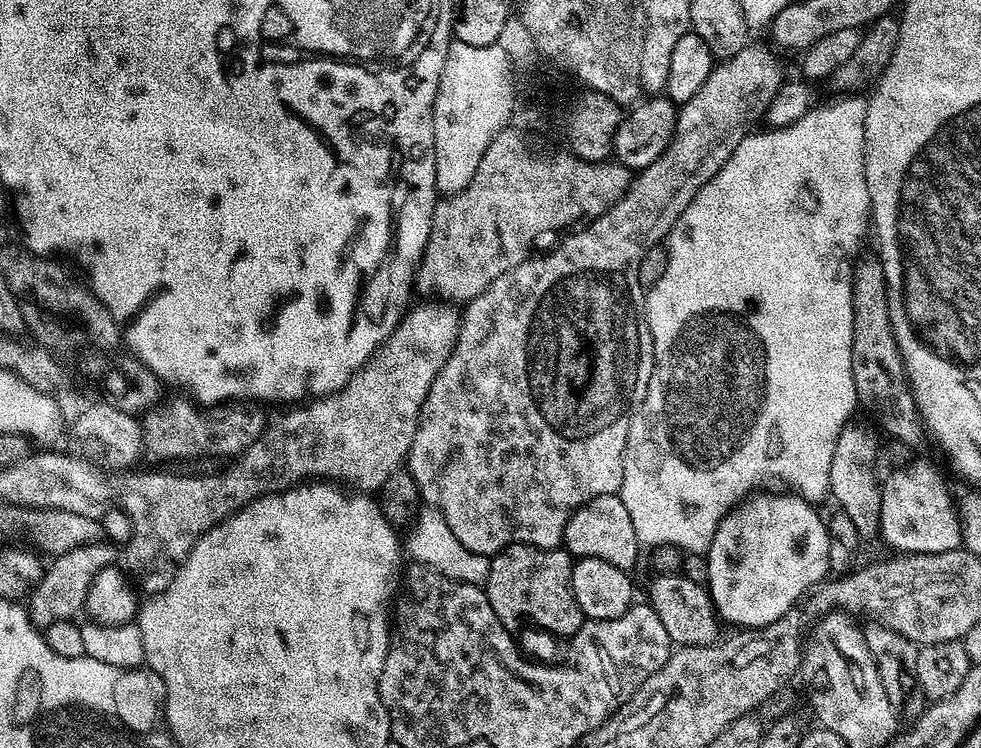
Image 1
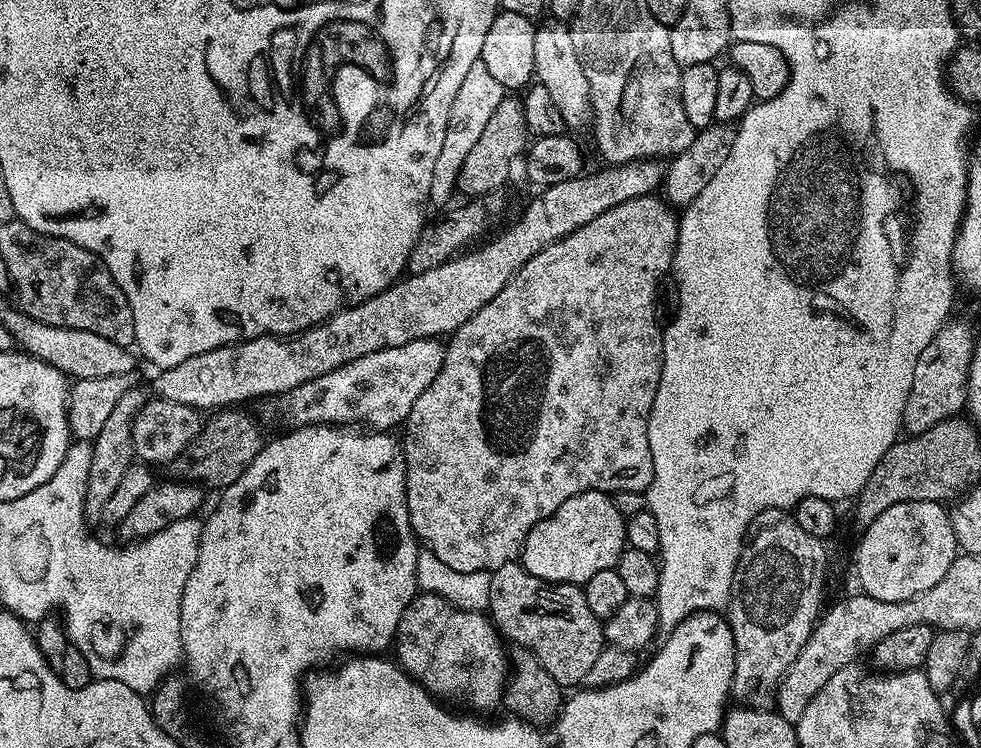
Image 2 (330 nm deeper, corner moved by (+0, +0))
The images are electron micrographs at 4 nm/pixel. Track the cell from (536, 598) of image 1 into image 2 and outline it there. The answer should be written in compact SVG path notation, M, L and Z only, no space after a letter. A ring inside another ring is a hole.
M519 562L492 573L487 611L501 637L512 639L513 645L533 652L538 662L546 666L550 678L562 686L583 685L586 674L590 674L590 666L598 662L606 647L604 625L590 611L581 585L552 584L549 580L534 578Z

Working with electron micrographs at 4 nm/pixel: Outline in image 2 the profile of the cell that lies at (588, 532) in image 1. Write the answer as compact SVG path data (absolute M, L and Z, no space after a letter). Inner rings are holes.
M583 492L574 498L566 498L554 514L550 514L542 522L538 522L530 530L524 547L518 557L526 571L534 574L534 578L549 580L552 584L578 584L584 585L599 574L601 570L615 568L618 558L624 553L626 517L615 508L612 496L607 492Z

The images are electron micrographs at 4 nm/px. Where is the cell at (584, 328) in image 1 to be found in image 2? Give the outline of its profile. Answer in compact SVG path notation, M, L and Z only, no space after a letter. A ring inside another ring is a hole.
M653 194L642 198L630 198L630 202L622 202L610 210L606 210L606 214L598 214L598 218L586 222L586 226L574 230L566 238L546 246L538 254L531 256L517 270L512 281L493 300L486 302L486 306L482 306L482 310L478 310L478 314L474 314L459 330L451 333L444 349L444 361L438 378L434 378L434 382L430 382L430 386L426 386L426 390L422 390L418 402L414 402L414 406L402 428L402 431L404 431L404 436L402 435L404 465L408 467L406 470L406 494L408 495L408 513L412 523L412 531L416 533L417 541L426 546L427 551L438 554L438 558L442 558L442 562L446 562L446 566L463 572L493 573L496 569L513 563L519 557L520 550L524 547L526 538L534 525L542 522L550 514L554 514L554 510L558 510L558 506L562 506L562 502L566 502L566 498L574 498L583 492L613 494L618 491L638 491L647 493L650 482L654 478L654 462L650 454L650 438L648 437L648 419L650 418L650 410L654 406L654 398L658 390L658 382L662 374L662 362L664 361L664 334L662 325L656 320L656 290L660 286L660 281L669 275L672 260L676 256L676 239L680 234L680 221L677 213L672 212L675 212L673 205L659 195Z

